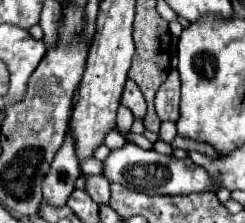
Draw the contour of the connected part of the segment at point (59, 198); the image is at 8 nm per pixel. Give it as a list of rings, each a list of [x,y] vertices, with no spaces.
[[[68,130],[64,144],[60,146],[50,164],[50,172],[42,180],[42,192],[44,198],[50,200],[50,204],[66,204],[70,192],[74,190],[74,182],[80,176],[80,166],[74,148],[76,140]]]

